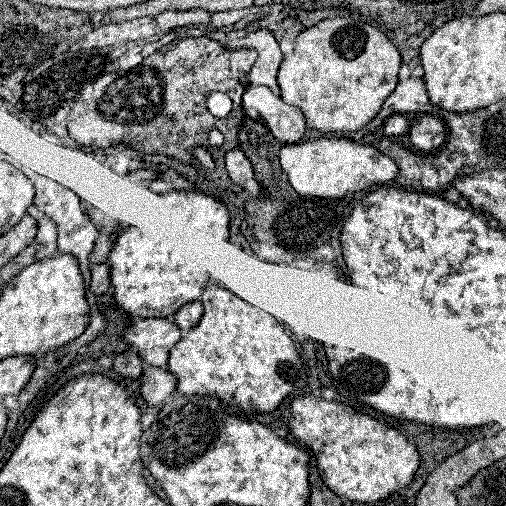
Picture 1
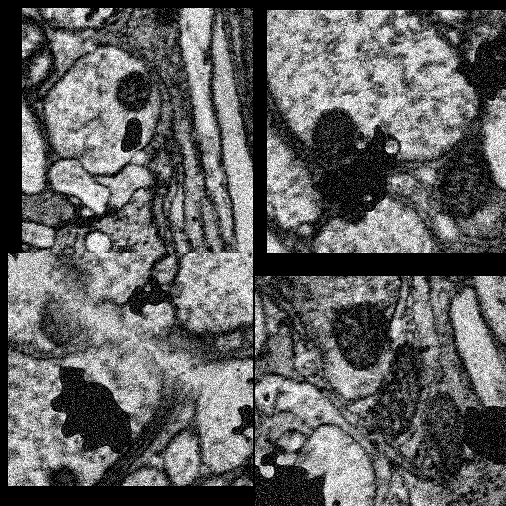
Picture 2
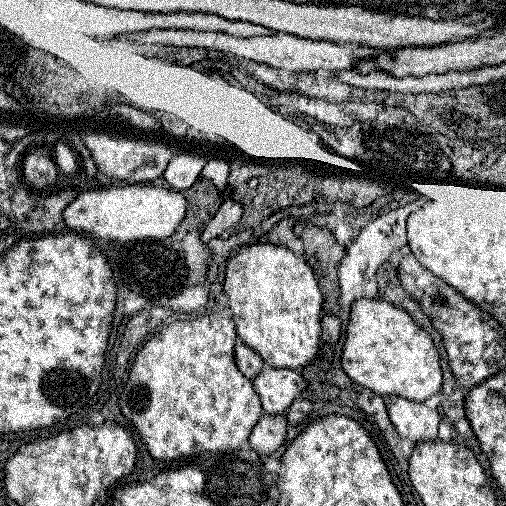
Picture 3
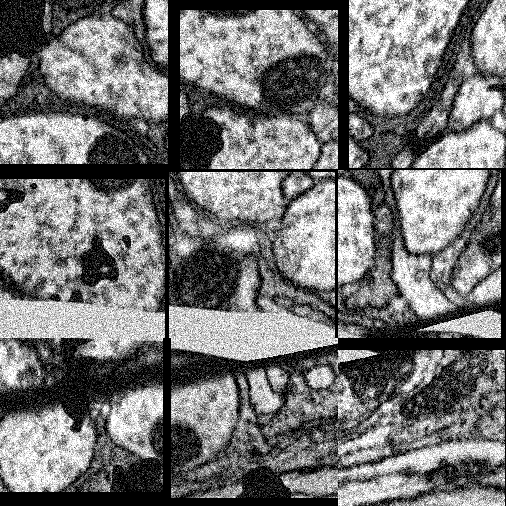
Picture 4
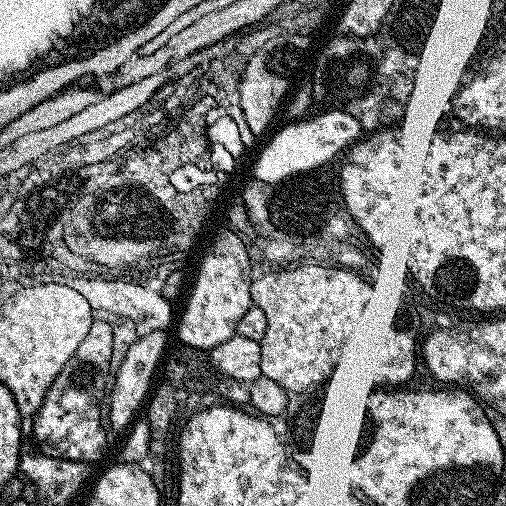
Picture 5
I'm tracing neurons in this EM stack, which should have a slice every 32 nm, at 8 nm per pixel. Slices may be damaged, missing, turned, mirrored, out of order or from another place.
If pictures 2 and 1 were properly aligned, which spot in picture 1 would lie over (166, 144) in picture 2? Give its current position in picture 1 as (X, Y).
(293, 20)

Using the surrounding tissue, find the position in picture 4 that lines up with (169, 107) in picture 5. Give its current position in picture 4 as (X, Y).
(304, 441)

